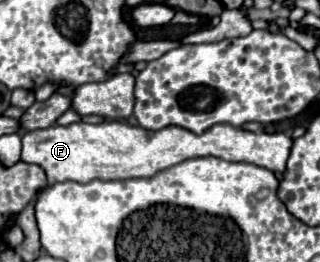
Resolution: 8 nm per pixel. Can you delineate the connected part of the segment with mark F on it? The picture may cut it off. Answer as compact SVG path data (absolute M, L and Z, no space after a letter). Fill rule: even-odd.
M78 121L68 127L52 125L46 129L24 133L22 161L42 167L46 171L48 185L54 185L58 181L88 183L94 179L148 179L154 177L158 171L164 171L194 157L222 157L226 161L250 163L274 173L284 173L290 147L292 139L284 133L250 133L230 125L214 125L202 135L194 135L188 133L188 129L160 129L160 133L148 133L146 129L122 121L104 121L98 125Z

